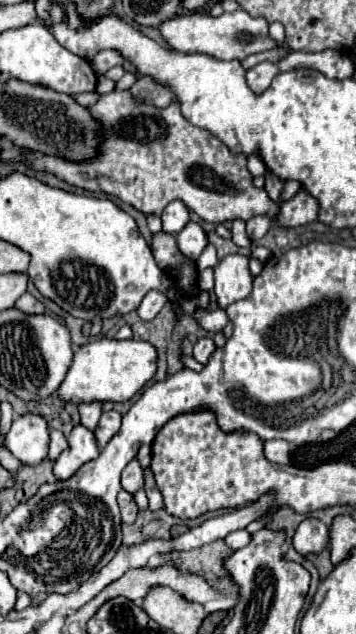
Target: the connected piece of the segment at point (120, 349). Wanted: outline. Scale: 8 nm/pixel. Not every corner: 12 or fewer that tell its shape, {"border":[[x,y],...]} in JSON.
{"border":[[144,340],[80,346],[62,402],[126,402],[156,372]]}

